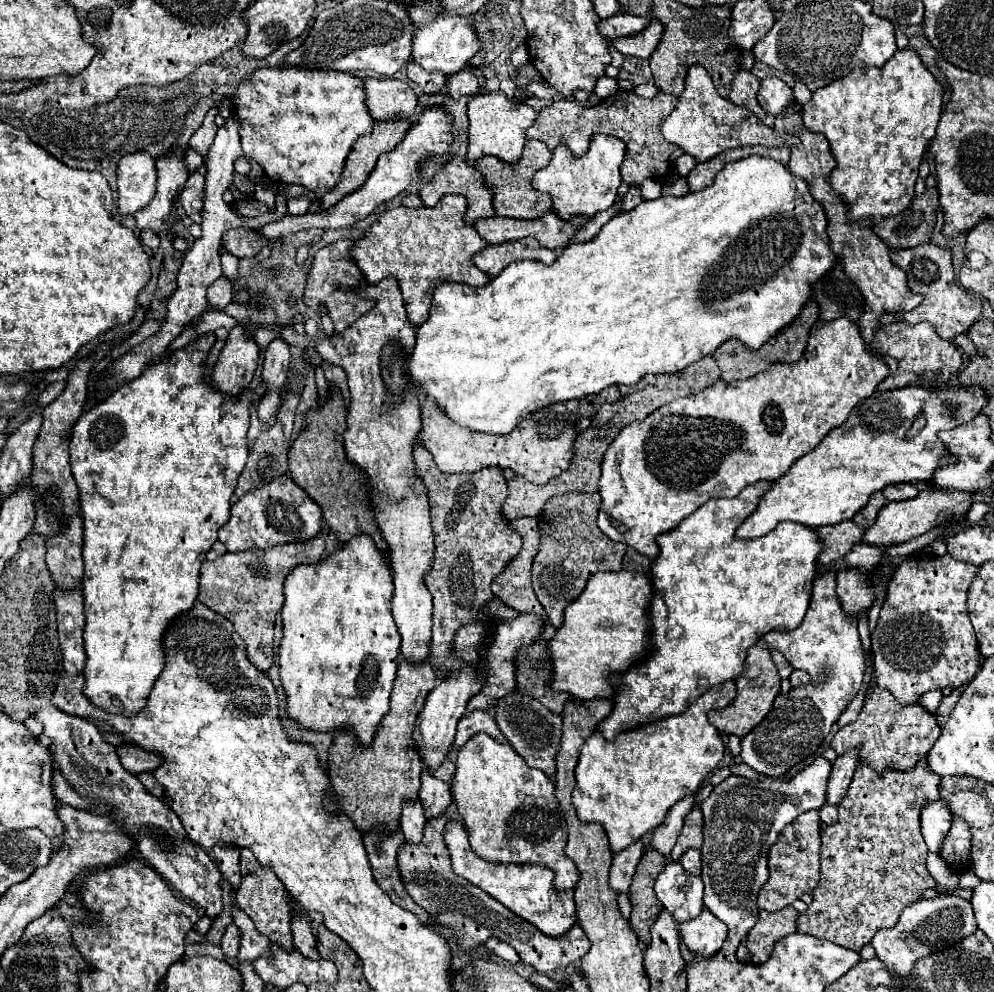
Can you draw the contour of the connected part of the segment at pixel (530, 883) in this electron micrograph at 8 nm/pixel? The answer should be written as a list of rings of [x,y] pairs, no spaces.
[[[448,822],[448,828],[444,832],[444,840],[448,844],[452,866],[458,876],[464,876],[474,886],[488,892],[492,898],[496,898],[500,904],[508,906],[516,916],[524,918],[532,926],[536,926],[542,934],[560,938],[564,936],[574,924],[576,924],[576,906],[574,906],[574,888],[558,892],[554,888],[554,872],[548,866],[540,864],[490,864],[488,860],[480,858],[470,842],[466,830],[458,822]]]

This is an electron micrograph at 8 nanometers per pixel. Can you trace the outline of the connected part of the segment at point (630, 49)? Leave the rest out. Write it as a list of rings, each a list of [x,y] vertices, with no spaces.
[[[652,20],[648,28],[634,36],[624,36],[624,38],[614,38],[612,46],[624,54],[624,56],[636,56],[636,58],[650,58],[650,54],[656,50],[656,44],[660,42],[662,36],[662,24],[658,20]]]

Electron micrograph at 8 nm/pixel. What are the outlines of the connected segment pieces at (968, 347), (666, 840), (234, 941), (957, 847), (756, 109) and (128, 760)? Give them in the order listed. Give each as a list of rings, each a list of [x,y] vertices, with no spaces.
[[[959,334],[954,337],[953,342],[961,348],[968,356],[974,356],[977,354],[977,349],[972,341],[965,335]]]
[[[686,796],[684,800],[680,800],[678,804],[672,806],[666,820],[652,832],[652,840],[650,840],[652,850],[660,852],[664,858],[670,858],[670,850],[676,844],[684,816],[692,810],[692,806],[694,806],[694,796]]]
[[[230,924],[226,928],[226,934],[224,934],[220,946],[222,946],[222,952],[224,952],[226,958],[236,958],[238,946],[240,946],[240,932],[238,932],[238,928],[234,924]]]
[[[954,818],[952,820],[952,828],[948,832],[948,836],[944,838],[940,856],[942,860],[948,864],[948,868],[952,868],[952,872],[962,874],[964,870],[972,868],[972,842],[970,842],[970,826],[964,822],[964,818]]]
[[[740,70],[736,74],[736,78],[732,80],[732,92],[730,92],[730,100],[738,106],[744,106],[748,110],[752,110],[760,120],[766,120],[766,112],[760,108],[758,100],[756,100],[756,92],[758,92],[760,80],[748,72],[748,70]]]
[[[122,744],[122,746],[118,746],[116,752],[118,752],[120,762],[124,764],[124,768],[132,774],[154,772],[164,762],[164,758],[158,752],[144,750],[144,748],[134,746],[134,744]]]

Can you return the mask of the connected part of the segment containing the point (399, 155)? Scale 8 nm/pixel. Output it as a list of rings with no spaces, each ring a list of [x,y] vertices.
[[[432,106],[428,110],[424,110],[424,114],[420,116],[420,120],[416,124],[412,124],[412,128],[406,132],[406,138],[396,144],[390,152],[384,152],[376,164],[376,168],[372,170],[372,174],[368,176],[368,180],[362,184],[362,188],[358,188],[358,192],[352,192],[350,196],[344,196],[336,206],[318,210],[318,212],[308,212],[302,216],[282,216],[280,220],[268,222],[266,226],[258,228],[258,234],[268,238],[268,240],[282,240],[290,234],[296,234],[300,230],[308,230],[308,228],[348,228],[352,224],[356,224],[358,220],[364,220],[378,204],[388,202],[390,198],[398,196],[400,192],[404,192],[406,188],[410,188],[412,184],[418,182],[418,164],[428,156],[428,154],[444,154],[448,152],[448,148],[452,146],[452,116],[448,112],[444,112],[442,106]]]

